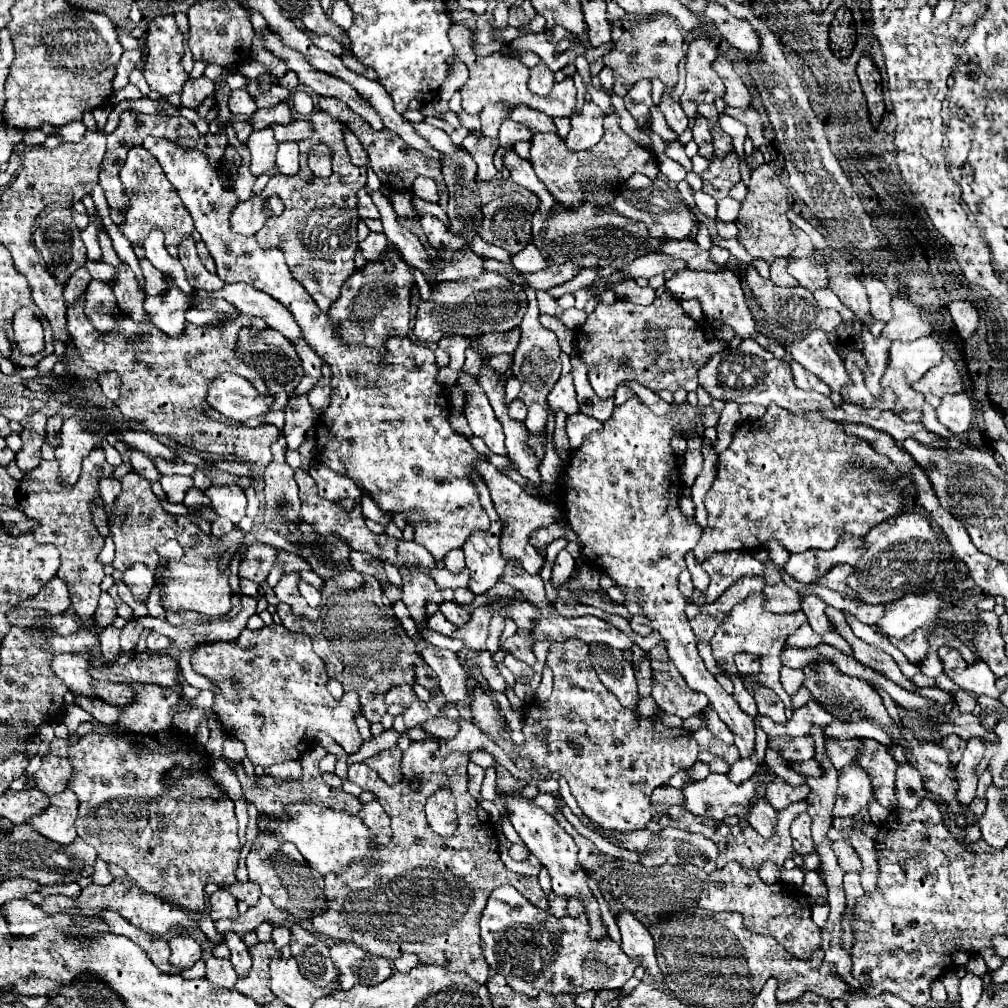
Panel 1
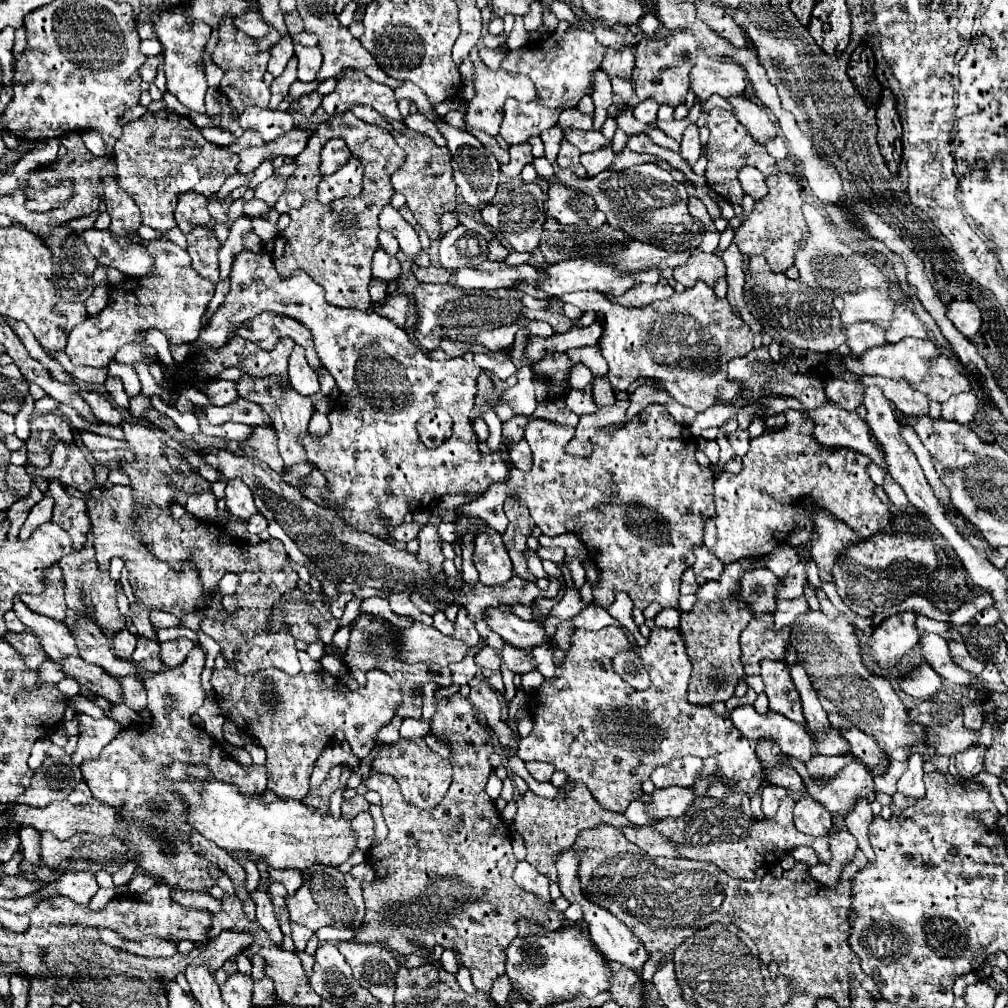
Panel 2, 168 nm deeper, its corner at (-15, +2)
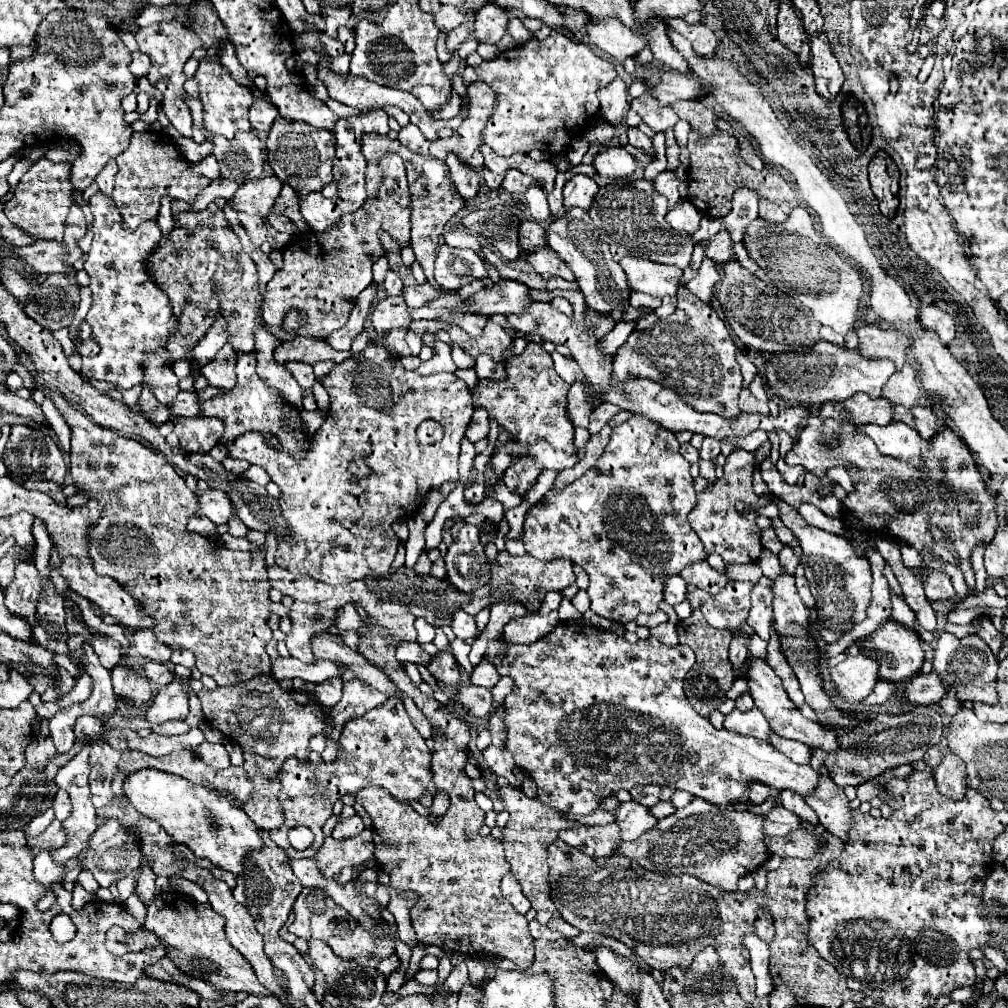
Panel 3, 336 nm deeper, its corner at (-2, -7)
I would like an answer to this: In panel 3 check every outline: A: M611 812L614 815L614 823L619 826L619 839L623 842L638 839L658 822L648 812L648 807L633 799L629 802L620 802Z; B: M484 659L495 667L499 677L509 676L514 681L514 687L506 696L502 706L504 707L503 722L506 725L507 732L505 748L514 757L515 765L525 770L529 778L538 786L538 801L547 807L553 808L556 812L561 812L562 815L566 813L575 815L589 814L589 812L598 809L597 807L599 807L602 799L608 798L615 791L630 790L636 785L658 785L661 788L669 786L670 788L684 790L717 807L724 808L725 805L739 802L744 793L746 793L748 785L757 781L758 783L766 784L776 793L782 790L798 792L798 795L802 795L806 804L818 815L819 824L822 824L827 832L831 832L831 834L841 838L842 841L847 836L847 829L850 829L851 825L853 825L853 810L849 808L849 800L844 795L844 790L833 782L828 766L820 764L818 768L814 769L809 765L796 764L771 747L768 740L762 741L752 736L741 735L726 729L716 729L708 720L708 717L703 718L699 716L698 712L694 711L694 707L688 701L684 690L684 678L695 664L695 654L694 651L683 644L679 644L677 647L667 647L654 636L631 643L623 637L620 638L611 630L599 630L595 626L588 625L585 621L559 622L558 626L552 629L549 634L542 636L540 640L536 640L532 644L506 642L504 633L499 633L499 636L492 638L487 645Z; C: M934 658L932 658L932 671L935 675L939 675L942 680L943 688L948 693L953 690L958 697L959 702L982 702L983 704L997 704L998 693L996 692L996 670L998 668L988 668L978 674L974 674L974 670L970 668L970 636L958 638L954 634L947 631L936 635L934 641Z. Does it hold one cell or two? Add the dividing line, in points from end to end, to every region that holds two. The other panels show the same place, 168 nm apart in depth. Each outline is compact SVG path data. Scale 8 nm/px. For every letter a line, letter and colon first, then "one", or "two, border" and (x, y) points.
A: one
B: two, border (816, 769), (817, 783), (811, 792), (803, 797)
C: one

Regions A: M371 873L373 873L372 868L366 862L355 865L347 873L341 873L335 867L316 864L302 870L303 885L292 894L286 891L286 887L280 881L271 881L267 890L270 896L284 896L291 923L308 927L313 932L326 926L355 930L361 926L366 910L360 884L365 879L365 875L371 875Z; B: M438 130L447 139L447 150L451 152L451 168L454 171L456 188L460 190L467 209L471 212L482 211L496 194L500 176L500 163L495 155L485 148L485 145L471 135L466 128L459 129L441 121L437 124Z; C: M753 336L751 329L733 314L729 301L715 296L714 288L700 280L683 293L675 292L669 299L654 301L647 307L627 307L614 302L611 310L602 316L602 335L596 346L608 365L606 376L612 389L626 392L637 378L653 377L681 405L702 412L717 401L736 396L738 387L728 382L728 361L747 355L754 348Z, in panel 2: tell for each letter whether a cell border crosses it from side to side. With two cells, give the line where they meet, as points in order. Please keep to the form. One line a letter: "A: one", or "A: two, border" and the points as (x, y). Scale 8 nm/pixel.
A: one
B: one
C: one

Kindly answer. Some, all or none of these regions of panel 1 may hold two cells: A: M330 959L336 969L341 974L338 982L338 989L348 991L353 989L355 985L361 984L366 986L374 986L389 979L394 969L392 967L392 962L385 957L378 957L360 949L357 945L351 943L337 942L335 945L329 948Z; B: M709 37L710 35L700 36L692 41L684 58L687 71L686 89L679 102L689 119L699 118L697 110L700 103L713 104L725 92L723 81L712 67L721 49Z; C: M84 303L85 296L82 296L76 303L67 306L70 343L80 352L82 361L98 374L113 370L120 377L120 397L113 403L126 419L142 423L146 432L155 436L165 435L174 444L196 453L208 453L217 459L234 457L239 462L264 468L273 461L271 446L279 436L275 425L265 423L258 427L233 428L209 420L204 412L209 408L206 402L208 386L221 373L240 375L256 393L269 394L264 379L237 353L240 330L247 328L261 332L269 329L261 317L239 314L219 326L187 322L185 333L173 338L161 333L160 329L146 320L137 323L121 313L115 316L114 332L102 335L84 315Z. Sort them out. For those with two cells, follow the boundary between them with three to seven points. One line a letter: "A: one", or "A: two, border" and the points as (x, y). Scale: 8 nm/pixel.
A: one
B: one
C: one

